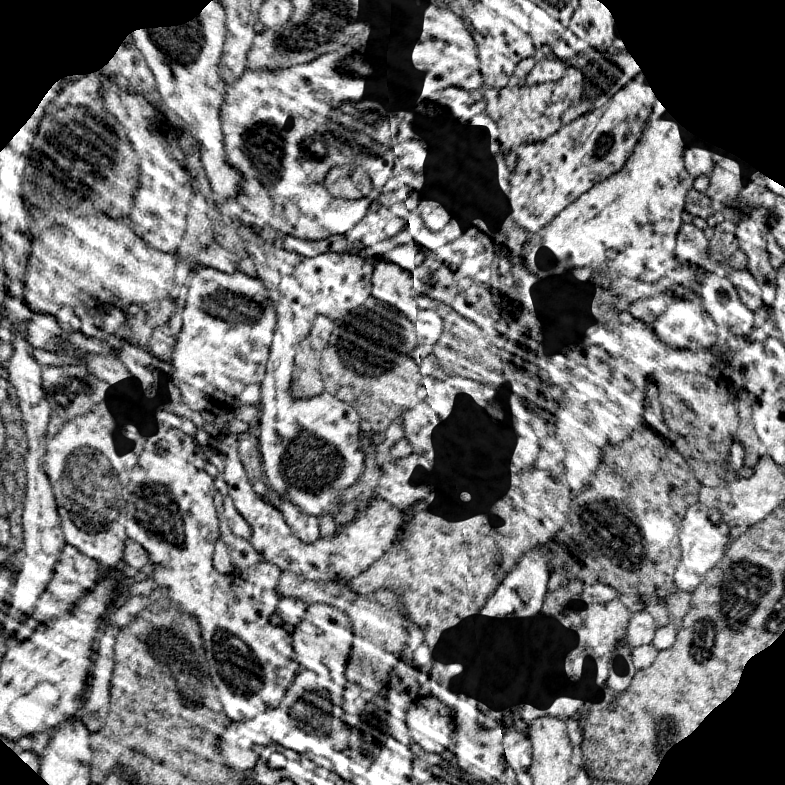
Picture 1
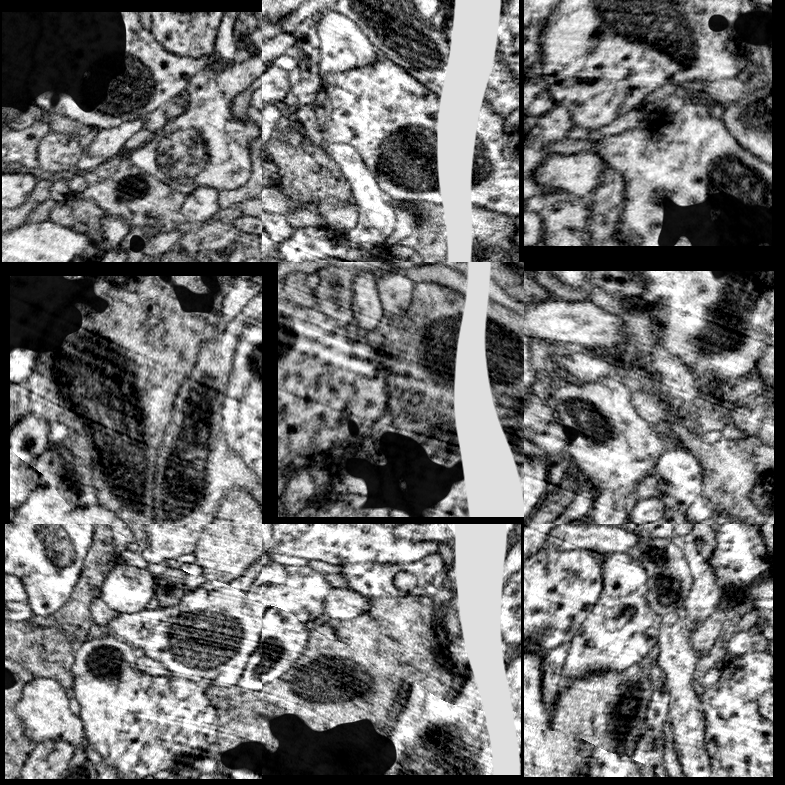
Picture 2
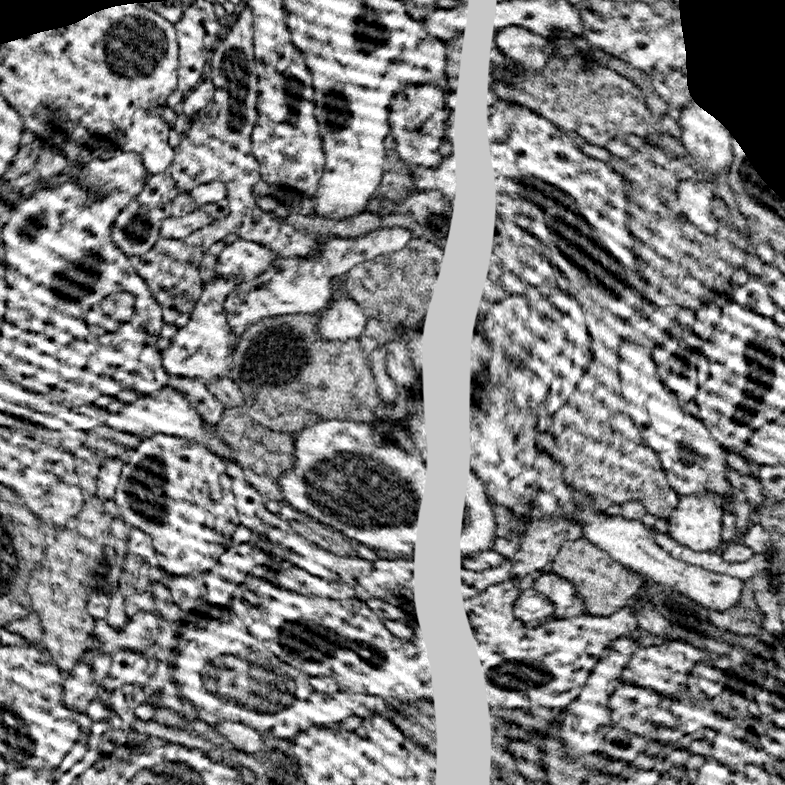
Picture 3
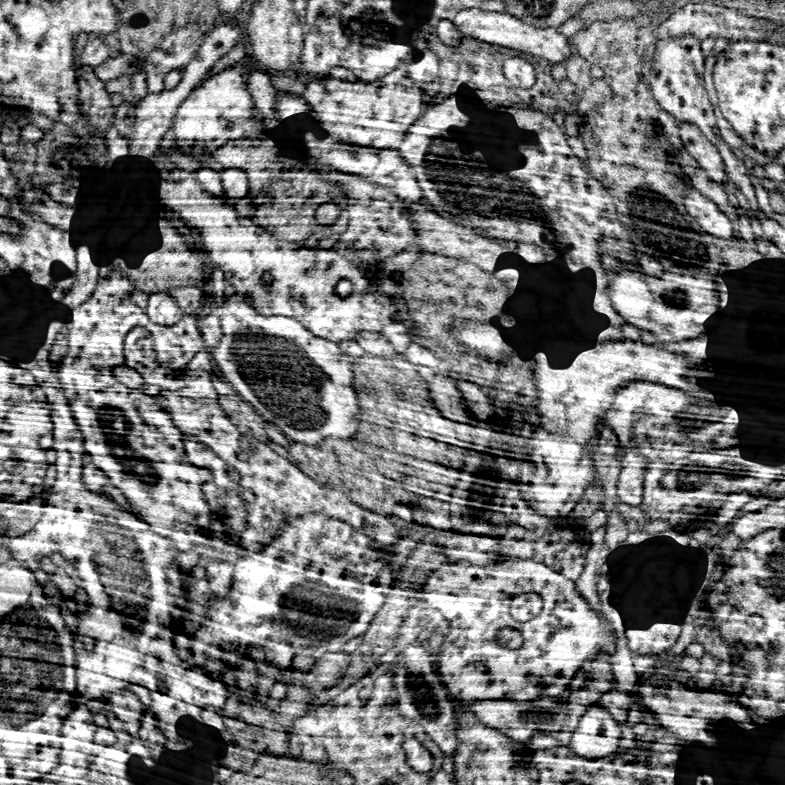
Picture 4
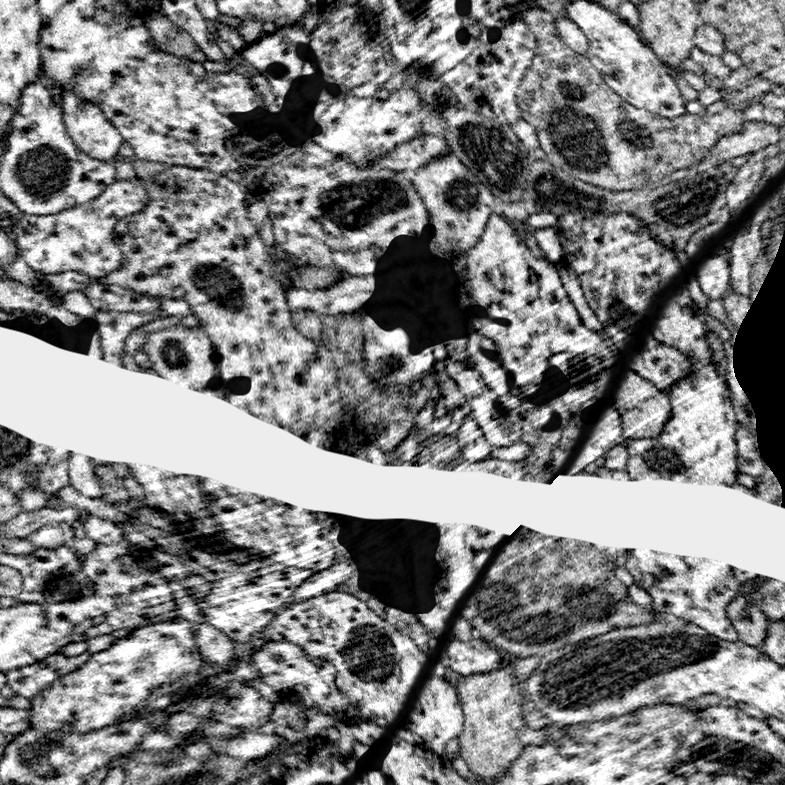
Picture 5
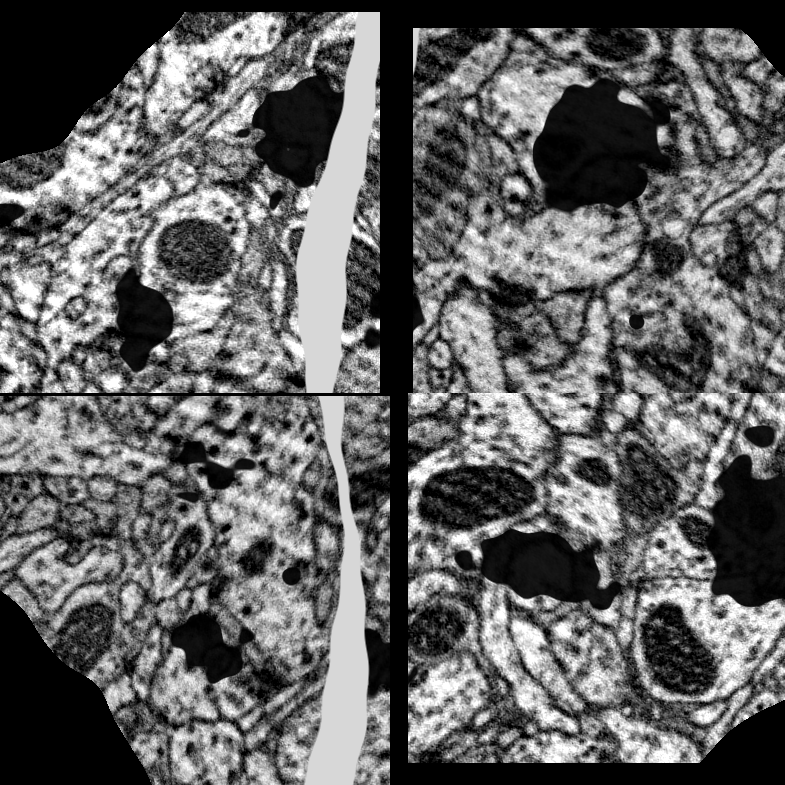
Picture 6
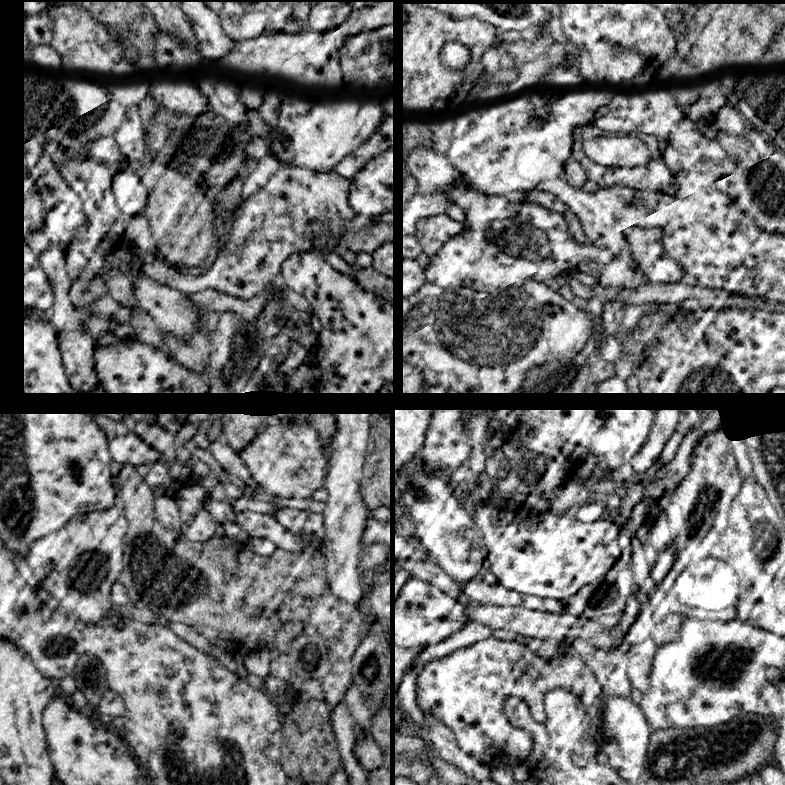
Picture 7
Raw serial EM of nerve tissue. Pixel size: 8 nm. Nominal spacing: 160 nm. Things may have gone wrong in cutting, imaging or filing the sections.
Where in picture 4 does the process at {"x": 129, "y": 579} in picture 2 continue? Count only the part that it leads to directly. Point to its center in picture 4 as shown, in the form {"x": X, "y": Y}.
{"x": 216, "y": 111}

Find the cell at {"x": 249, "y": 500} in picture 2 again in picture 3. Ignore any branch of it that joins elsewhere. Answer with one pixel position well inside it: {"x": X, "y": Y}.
{"x": 607, "y": 588}

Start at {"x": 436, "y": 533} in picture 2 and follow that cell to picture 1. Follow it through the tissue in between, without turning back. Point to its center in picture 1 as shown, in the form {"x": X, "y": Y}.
{"x": 306, "y": 528}

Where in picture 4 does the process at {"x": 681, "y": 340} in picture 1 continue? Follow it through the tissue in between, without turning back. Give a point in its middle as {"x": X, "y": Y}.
{"x": 709, "y": 216}

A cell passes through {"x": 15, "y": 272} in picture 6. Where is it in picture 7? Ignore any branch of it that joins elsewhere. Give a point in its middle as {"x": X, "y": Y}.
{"x": 648, "y": 255}

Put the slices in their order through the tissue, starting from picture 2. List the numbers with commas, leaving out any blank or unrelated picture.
2, 1, 3, 4, 7, 6, 5

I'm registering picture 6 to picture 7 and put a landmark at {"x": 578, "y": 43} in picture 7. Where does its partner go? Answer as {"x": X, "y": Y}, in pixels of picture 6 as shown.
{"x": 216, "y": 496}

